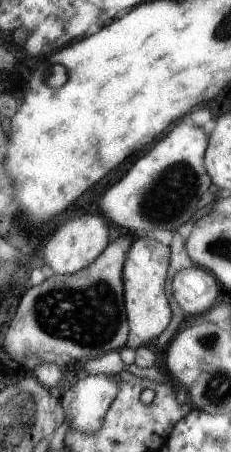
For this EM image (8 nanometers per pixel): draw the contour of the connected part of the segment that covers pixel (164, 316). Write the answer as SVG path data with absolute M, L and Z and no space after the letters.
M150 235L137 237L136 240L131 243L131 249L127 251L127 261L125 261L125 265L123 265L125 310L128 314L128 325L130 328L127 343L123 345L123 348L136 349L140 346L149 345L149 341L159 337L171 322L172 309L165 296L165 282L169 265L170 247L166 247L163 243L160 243Z

